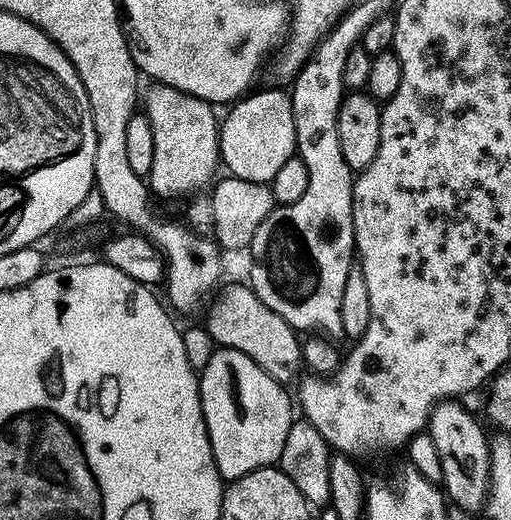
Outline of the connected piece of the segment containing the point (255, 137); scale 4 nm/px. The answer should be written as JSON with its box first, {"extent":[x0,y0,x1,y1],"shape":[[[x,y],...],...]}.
{"extent":[220,88,296,183],"shape":[[[283,88],[264,89],[261,93],[257,91],[249,92],[239,98],[231,106],[228,114],[223,114],[222,124],[220,125],[220,160],[223,168],[231,176],[238,179],[250,179],[254,183],[270,183],[274,175],[278,175],[282,163],[290,159],[296,153],[296,128],[294,127],[294,111],[292,110],[292,99]]]}

